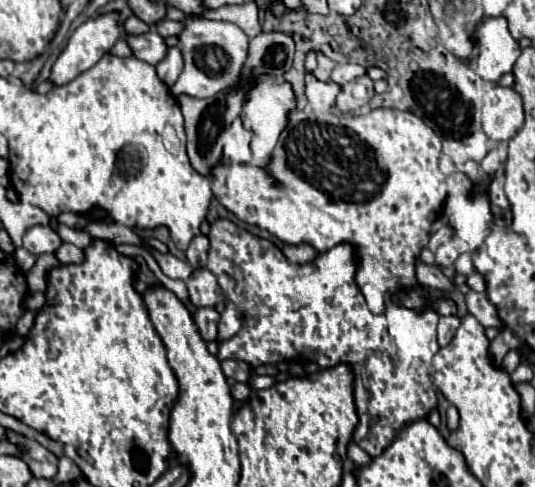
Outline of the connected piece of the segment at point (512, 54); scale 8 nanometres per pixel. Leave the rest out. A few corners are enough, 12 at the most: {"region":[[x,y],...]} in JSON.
{"region":[[503,17],[475,31],[477,71],[499,81],[513,71],[519,45]]}

